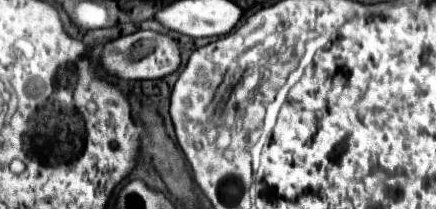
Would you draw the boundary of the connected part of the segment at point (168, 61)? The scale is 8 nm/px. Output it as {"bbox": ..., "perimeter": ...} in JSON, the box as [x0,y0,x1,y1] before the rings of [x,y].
{"bbox":[101,30,181,80],"perimeter":[[[139,30],[135,34],[121,36],[109,42],[103,50],[101,62],[111,74],[125,80],[157,80],[173,74],[179,68],[181,50],[179,50],[179,42],[167,34],[153,30]]]}

